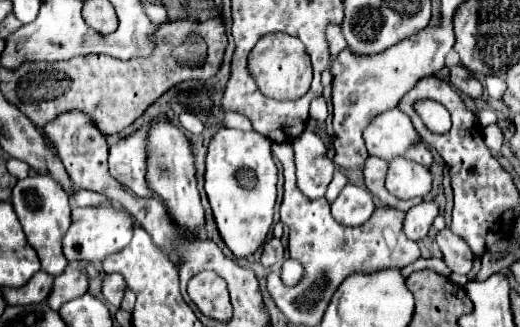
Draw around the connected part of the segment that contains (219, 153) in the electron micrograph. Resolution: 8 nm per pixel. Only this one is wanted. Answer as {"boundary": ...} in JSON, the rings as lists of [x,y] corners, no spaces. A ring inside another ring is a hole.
{"boundary":[[[220,128],[212,137],[205,158],[205,192],[209,196],[223,242],[237,256],[251,256],[273,224],[277,198],[277,166],[271,156],[271,142],[254,130],[240,132]]]}

